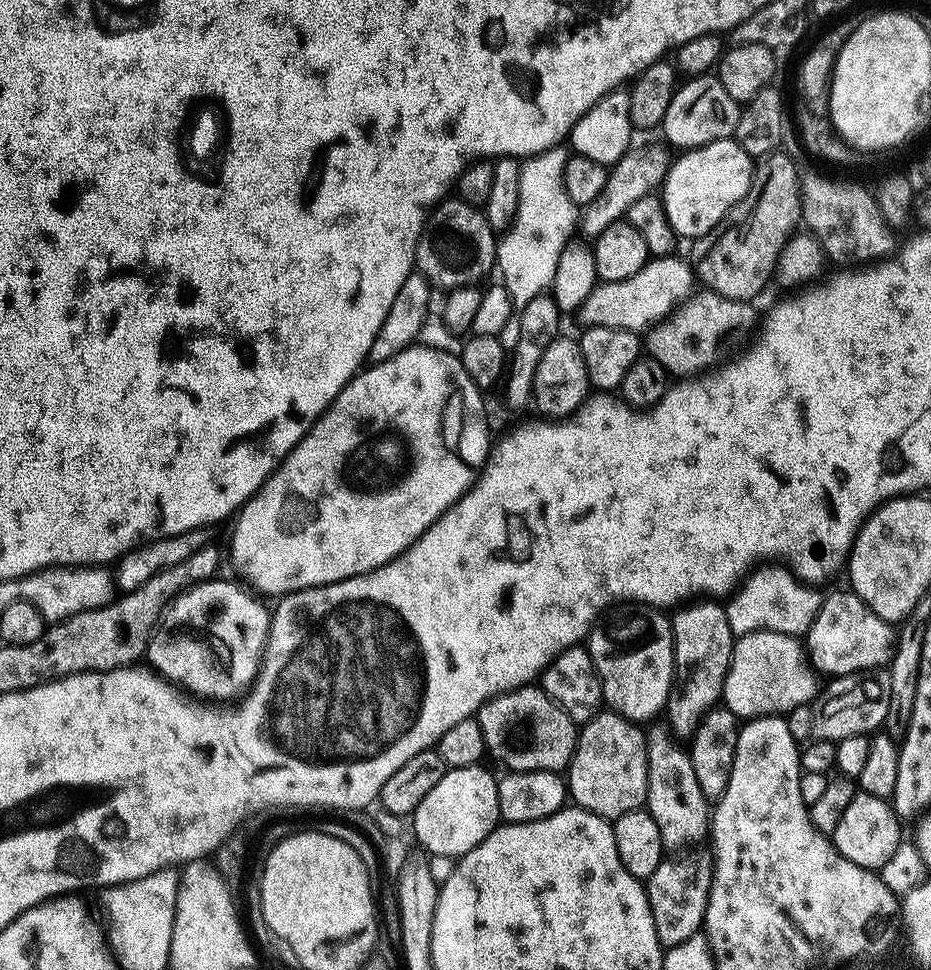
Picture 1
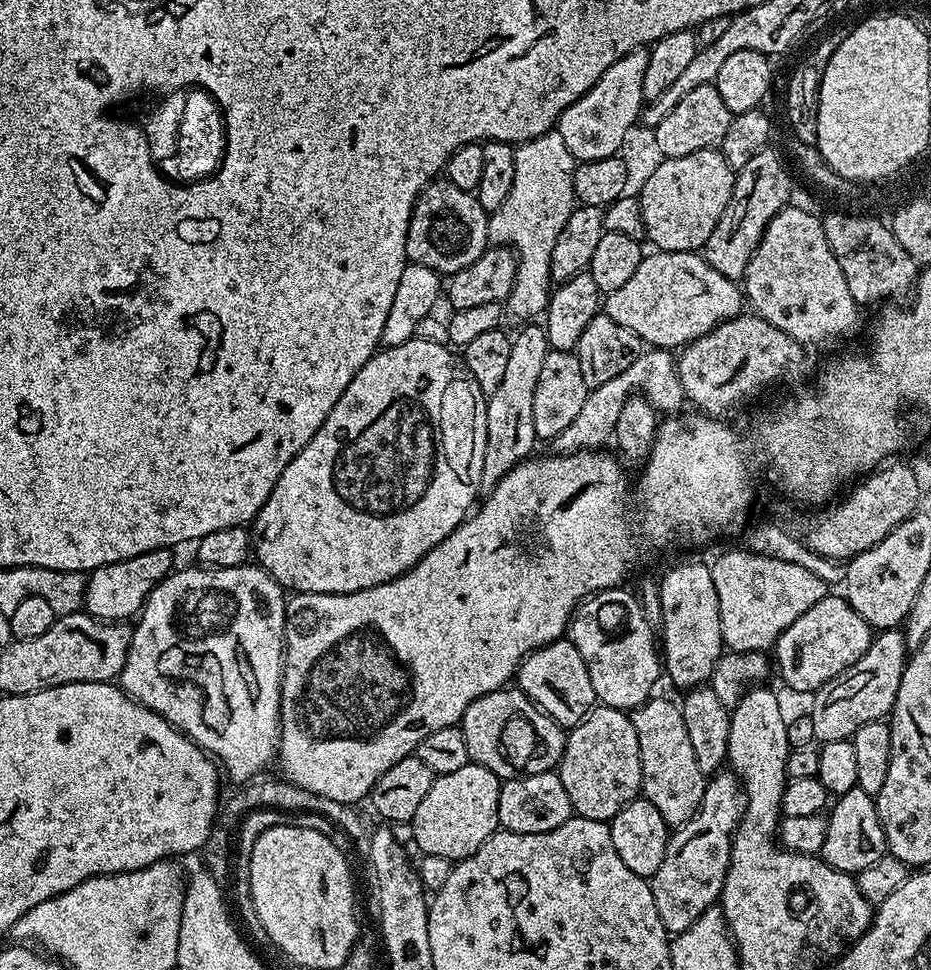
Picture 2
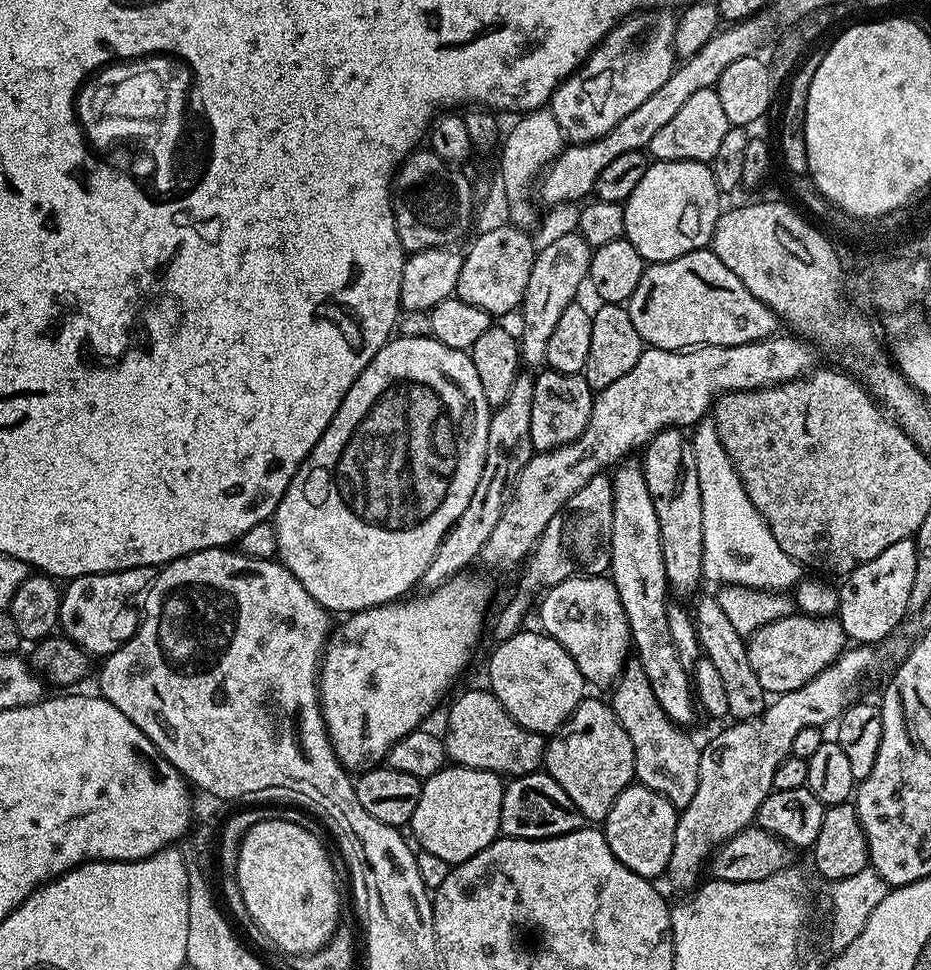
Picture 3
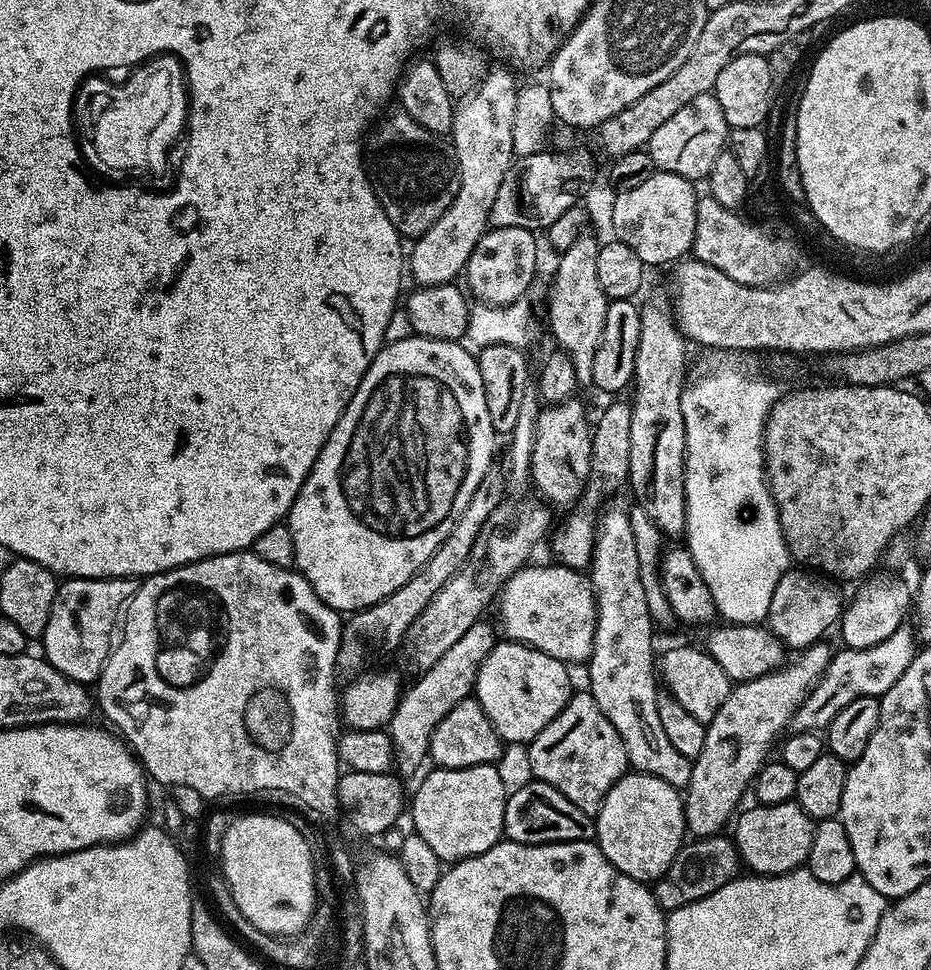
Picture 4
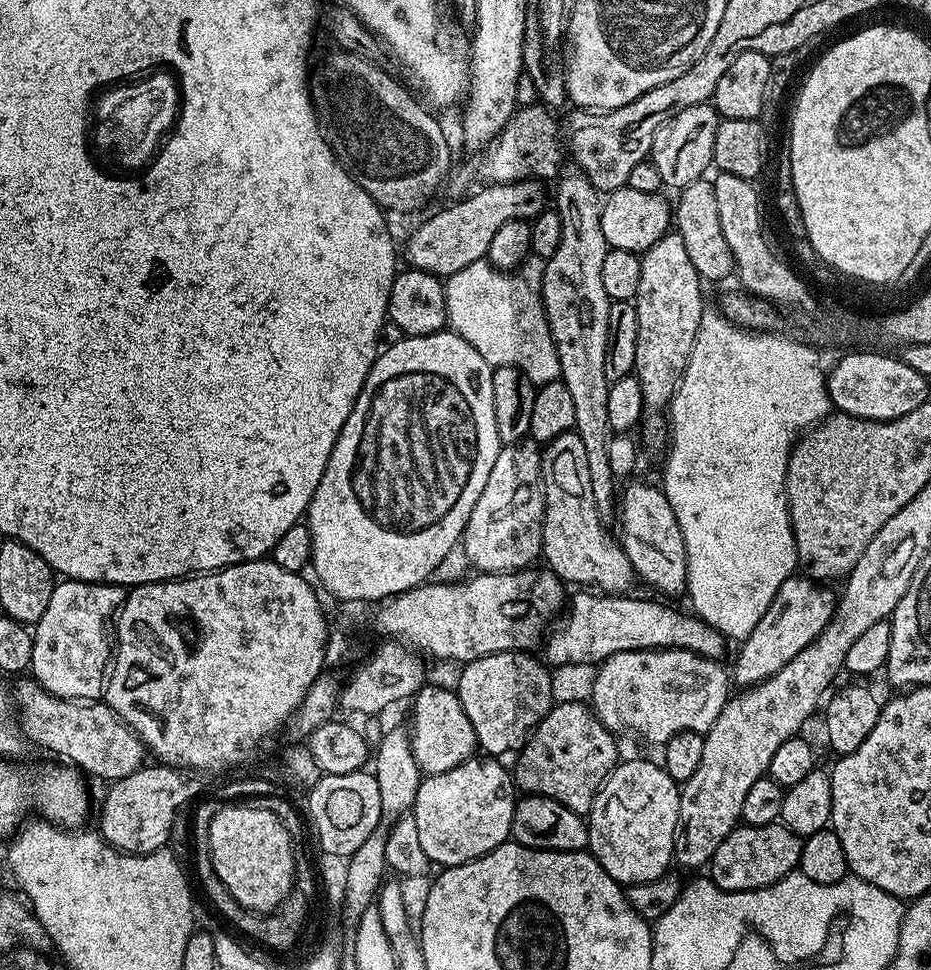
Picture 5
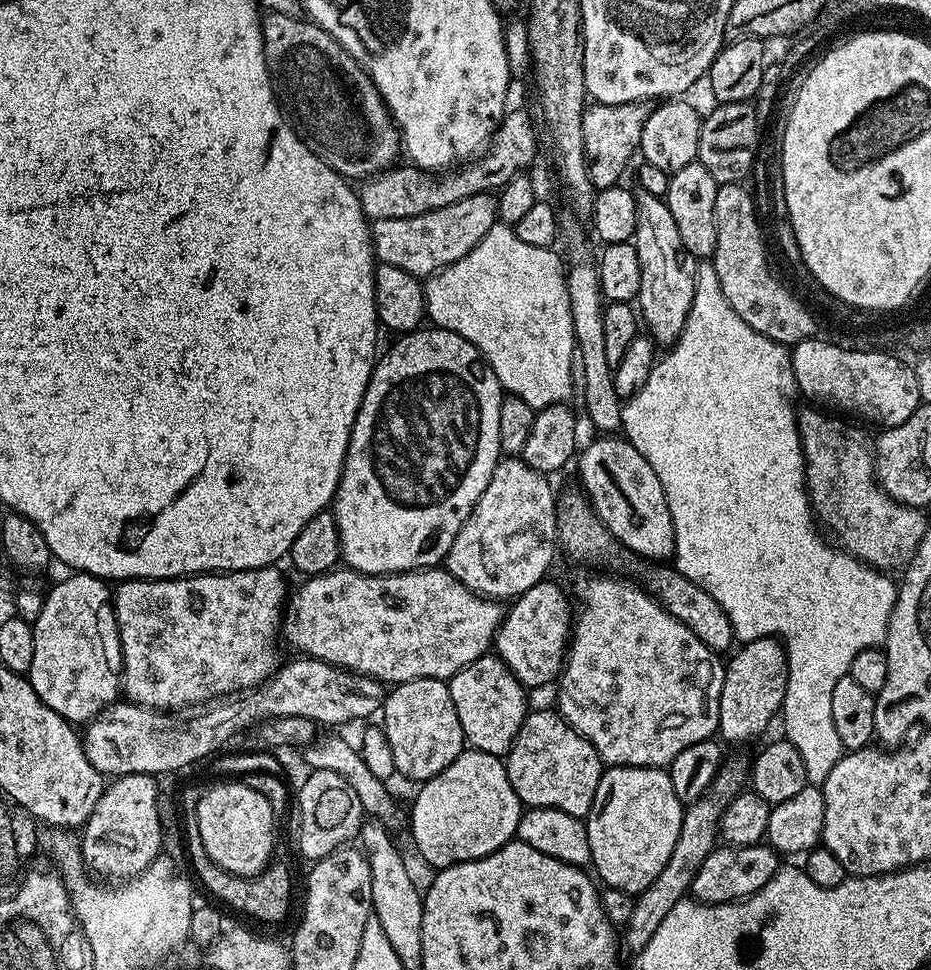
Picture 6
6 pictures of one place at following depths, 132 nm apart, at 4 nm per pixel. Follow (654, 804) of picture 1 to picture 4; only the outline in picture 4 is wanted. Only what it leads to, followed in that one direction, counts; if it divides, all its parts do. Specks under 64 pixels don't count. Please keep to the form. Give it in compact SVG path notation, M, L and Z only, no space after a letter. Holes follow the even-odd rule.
M609 503L599 513L596 521L596 545L592 551L590 579L596 594L596 630L592 656L586 662L588 668L587 691L591 692L594 702L598 702L598 710L610 718L610 726L618 730L618 738L626 746L628 767L633 772L645 772L654 778L662 778L662 782L670 782L670 786L687 789L692 773L692 761L687 760L673 744L667 740L662 730L662 722L658 719L656 698L658 695L658 656L652 653L652 631L649 607L646 606L646 595L639 577L637 547L634 546L634 535L630 528L628 508L625 505Z

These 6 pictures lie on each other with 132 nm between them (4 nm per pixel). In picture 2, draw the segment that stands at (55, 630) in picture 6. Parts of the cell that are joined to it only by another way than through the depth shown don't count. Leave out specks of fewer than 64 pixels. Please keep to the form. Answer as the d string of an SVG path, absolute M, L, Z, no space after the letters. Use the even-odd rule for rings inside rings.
M159 548L146 554L138 554L134 558L126 558L122 562L96 568L88 576L83 611L98 620L131 621L143 609L149 594L173 571L172 555L173 549Z

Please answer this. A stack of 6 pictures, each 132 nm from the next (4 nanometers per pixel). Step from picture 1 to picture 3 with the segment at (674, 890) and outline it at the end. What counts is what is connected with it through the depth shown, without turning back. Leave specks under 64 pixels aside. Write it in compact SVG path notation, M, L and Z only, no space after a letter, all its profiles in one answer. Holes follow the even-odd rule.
M872 646L849 647L806 686L779 693L760 715L737 719L700 748L698 790L694 790L694 798L677 815L674 850L670 850L666 873L666 880L678 891L695 889L702 880L700 871L705 871L712 853L755 821L758 806L773 791L774 770L792 755L792 743L800 731L831 725L853 703L852 691L875 666L876 651Z

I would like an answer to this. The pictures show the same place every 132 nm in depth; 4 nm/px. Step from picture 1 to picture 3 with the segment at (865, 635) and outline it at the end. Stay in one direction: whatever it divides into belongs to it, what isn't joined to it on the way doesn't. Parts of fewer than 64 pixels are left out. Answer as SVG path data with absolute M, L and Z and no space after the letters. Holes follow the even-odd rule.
M789 614L753 632L751 636L747 637L746 645L750 667L754 670L758 682L762 682L765 693L779 694L798 690L798 686L806 686L806 682L810 682L819 672L832 665L839 658L841 652L845 651L846 637L839 619L832 616Z

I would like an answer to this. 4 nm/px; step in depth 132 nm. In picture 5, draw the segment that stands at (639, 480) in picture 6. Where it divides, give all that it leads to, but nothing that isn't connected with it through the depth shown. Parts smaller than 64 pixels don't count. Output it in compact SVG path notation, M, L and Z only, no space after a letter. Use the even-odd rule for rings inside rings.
M632 484L625 492L623 489L618 500L618 512L619 508L618 540L630 558L637 577L668 596L676 596L679 592L681 595L688 587L686 542L682 538L678 518L674 518L674 510L670 510L670 502L664 491L657 485L655 488L652 484Z

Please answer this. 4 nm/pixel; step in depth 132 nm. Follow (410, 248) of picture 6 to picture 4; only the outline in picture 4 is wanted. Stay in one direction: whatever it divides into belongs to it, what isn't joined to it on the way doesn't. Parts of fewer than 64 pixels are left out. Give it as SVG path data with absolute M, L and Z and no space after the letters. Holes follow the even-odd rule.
M541 150L519 157L510 166L498 198L494 198L491 223L495 227L522 226L533 230L546 230L566 210L581 203L580 195L592 184L592 160L584 152L547 152Z

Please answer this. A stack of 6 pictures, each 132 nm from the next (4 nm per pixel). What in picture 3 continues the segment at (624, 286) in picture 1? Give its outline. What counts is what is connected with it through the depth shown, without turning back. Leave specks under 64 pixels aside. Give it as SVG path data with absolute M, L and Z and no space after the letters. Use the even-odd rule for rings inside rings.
M699 248L696 252L682 254L682 258L674 258L673 260L662 262L661 264L648 264L644 269L642 278L638 282L638 290L634 290L634 294L626 301L626 307L630 314L630 322L634 322L634 330L638 330L638 334L644 340L645 345L654 348L674 350L675 352L679 352L681 348L696 348L699 344L738 346L739 344L749 344L755 340L766 340L777 331L776 324L778 325L778 317L776 317L758 298L754 298L754 294L750 294L750 290L746 290L746 286L742 286L742 282L729 268L722 266L722 262L708 248Z

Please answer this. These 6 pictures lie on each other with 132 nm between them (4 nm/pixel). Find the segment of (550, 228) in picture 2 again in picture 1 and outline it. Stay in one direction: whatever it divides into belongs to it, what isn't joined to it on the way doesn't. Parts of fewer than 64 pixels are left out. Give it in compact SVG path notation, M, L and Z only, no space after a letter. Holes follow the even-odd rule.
M557 146L527 157L520 165L520 201L514 227L499 237L495 263L504 275L502 283L510 294L513 309L524 308L530 298L543 295L551 287L561 250L575 233L580 212L564 188L567 157L567 149Z

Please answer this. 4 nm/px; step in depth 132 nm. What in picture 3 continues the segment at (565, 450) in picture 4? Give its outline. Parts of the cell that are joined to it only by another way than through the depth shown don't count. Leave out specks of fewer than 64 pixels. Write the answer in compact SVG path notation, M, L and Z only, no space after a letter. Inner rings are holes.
M544 370L540 373L542 373L541 376L537 375L532 381L534 398L532 399L532 409L530 410L530 438L532 439L532 447L536 452L549 452L574 442L580 437L582 430L586 430L592 413L594 390L586 382L586 378L578 372L562 374L561 372Z

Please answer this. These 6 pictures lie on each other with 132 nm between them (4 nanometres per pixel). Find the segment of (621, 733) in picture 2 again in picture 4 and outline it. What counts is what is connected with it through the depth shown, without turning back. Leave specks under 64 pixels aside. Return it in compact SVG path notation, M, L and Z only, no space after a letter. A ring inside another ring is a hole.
M587 690L577 691L572 695L558 714L558 718L554 718L554 722L550 722L550 726L546 726L542 734L530 741L526 751L528 764L532 767L531 775L544 784L554 786L554 790L566 794L566 798L570 798L570 802L574 802L578 810L591 817L595 817L600 811L609 790L629 771L626 746L622 738L618 738L618 730L610 726L610 718L606 718L606 714L598 710L598 702L594 702L591 692Z

